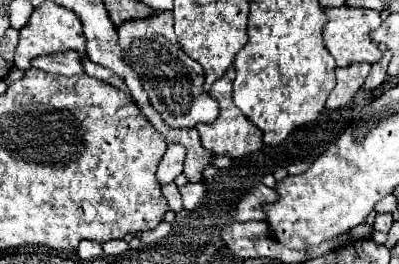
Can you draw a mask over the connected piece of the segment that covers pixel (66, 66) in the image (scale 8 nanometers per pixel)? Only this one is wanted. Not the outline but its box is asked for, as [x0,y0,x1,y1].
[31,50,83,75]

